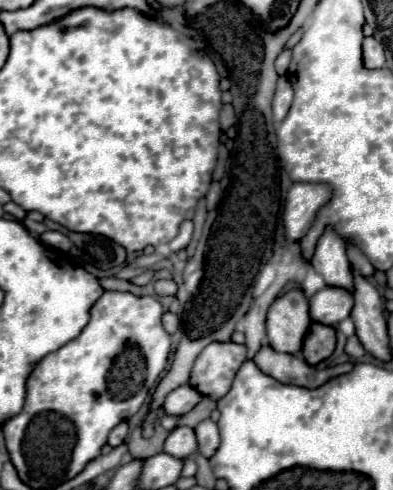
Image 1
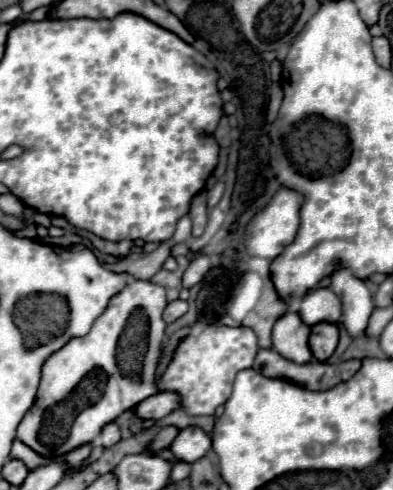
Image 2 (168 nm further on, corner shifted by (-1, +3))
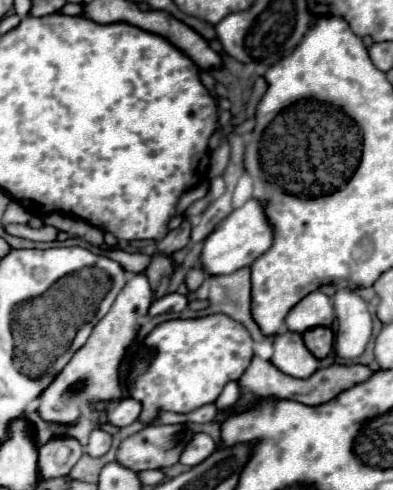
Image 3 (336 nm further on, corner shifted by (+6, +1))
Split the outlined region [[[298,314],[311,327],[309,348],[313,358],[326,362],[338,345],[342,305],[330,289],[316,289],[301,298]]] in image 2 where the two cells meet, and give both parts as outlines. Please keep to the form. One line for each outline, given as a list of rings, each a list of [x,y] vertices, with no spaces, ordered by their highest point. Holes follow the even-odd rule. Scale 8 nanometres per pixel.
[[[312,288],[304,298],[301,298],[298,314],[303,323],[310,327],[321,322],[340,324],[341,301],[330,289]]]
[[[321,322],[311,327],[309,348],[313,358],[326,362],[338,345],[340,324]]]

